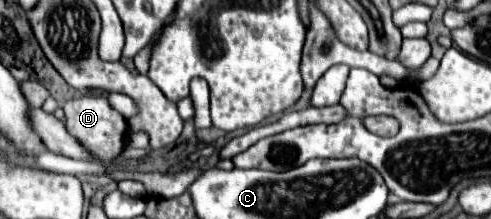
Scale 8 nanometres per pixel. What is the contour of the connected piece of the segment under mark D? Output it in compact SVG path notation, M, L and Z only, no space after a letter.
M84 94L80 98L68 100L64 104L64 124L72 136L88 150L98 156L98 160L114 160L126 144L126 118L118 114L110 104L106 96L92 96Z

